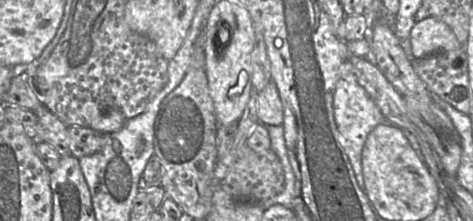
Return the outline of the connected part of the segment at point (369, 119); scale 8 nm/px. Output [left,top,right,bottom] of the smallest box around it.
[332,59,390,190]

